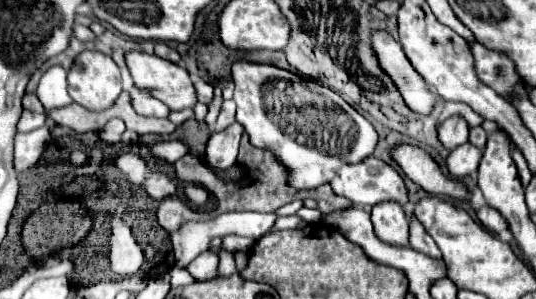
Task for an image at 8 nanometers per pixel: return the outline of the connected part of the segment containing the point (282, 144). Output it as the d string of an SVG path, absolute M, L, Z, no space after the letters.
M237 61L233 65L233 83L237 103L237 121L245 127L251 137L251 145L269 149L287 169L291 185L297 189L315 189L325 181L331 181L335 175L335 165L339 163L359 163L367 155L373 155L377 145L375 127L355 111L339 93L331 91L325 85L309 81L293 71L279 69L275 65Z

